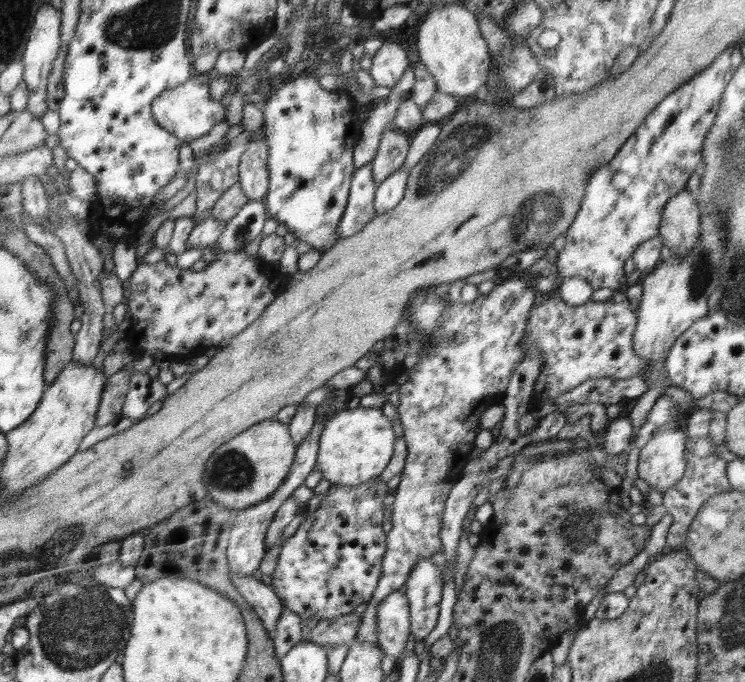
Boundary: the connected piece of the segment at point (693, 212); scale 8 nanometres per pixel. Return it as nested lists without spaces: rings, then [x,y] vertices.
[[[687,189],[668,200],[662,213],[659,235],[662,244],[669,247],[672,256],[685,256],[700,235],[701,209]]]

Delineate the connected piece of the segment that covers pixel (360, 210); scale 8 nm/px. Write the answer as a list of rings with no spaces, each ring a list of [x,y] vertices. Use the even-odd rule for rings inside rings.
[[[372,163],[355,169],[351,178],[348,202],[336,229],[336,243],[360,232],[376,216],[373,207],[376,187]]]

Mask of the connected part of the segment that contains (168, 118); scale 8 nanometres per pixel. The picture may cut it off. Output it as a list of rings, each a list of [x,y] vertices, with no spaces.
[[[196,72],[180,86],[156,96],[151,105],[152,117],[164,129],[168,129],[168,132],[173,133],[179,139],[183,139],[184,142],[192,141],[210,132],[210,129],[216,124],[226,119],[228,111],[228,108],[221,101],[213,100],[210,97],[210,78],[212,76],[208,72]]]

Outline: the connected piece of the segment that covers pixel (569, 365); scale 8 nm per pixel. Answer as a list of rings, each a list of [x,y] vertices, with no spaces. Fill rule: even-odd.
[[[558,289],[539,299],[530,311],[520,341],[524,355],[530,346],[534,348],[534,344],[538,344],[538,352],[542,356],[531,402],[538,405],[556,400],[591,378],[624,380],[642,374],[646,361],[632,349],[636,324],[636,308],[630,304],[623,290],[605,301],[589,300],[579,306],[570,306],[562,301]]]

